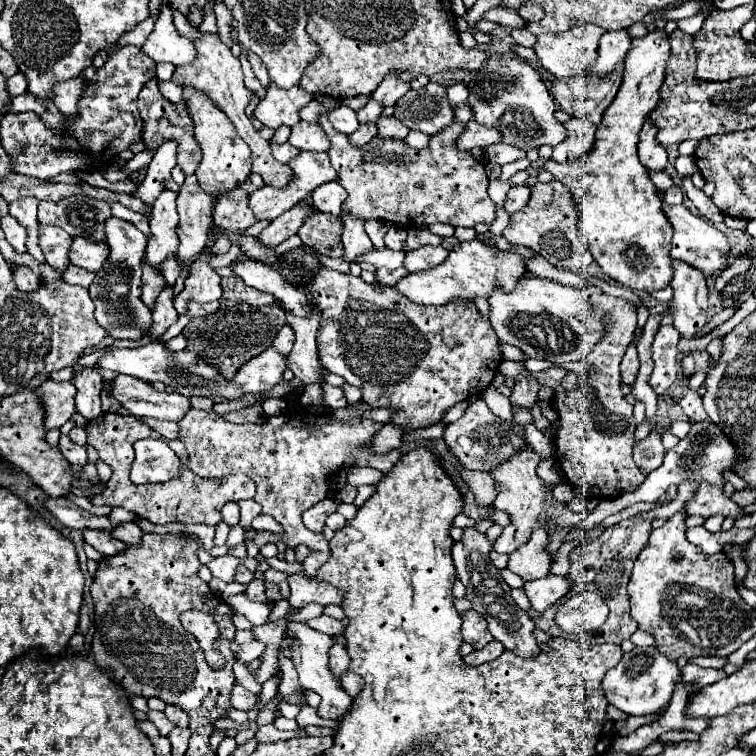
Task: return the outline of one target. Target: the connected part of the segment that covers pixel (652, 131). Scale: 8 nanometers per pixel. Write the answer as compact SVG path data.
M646 116L646 122L640 132L638 156L642 166L646 166L648 170L664 170L668 164L668 154L656 140L656 126L652 124L650 116Z

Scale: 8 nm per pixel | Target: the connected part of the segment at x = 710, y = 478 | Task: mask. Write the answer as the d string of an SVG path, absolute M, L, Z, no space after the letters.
M694 422L688 436L684 440L680 440L678 446L674 446L672 450L666 452L664 464L646 476L644 484L636 490L636 494L622 494L620 498L614 498L614 500L602 500L586 516L584 524L592 528L594 524L602 522L606 516L618 514L620 510L624 510L624 508L628 508L636 502L654 502L658 496L662 496L666 492L666 488L670 484L680 484L680 482L686 482L686 480L696 480L696 482L706 480L710 484L722 484L724 482L722 472L726 468L732 468L732 466L734 466L734 444L712 422Z

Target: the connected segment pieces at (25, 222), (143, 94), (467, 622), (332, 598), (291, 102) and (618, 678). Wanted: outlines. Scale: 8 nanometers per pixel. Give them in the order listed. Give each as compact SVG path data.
M22 198L22 200L10 202L10 214L28 230L28 238L26 238L28 254L32 254L38 262L44 262L44 254L38 244L40 230L38 230L38 220L36 220L36 208L38 208L36 198Z
M152 78L146 82L146 86L138 94L138 110L140 110L142 120L144 120L144 144L146 144L146 148L156 148L162 142L174 138L174 142L178 142L178 166L184 170L186 176L194 174L196 166L198 166L198 158L202 158L202 152L198 150L198 142L194 142L194 124L190 122L190 116L186 114L184 104L172 106L160 94L156 78Z
M470 610L470 612L462 614L462 620L464 620L464 624L462 624L464 642L468 642L476 650L480 650L480 648L484 648L492 640L492 634L488 632L486 620L476 610Z
M292 574L288 578L290 584L290 606L302 610L306 604L320 604L320 606L328 606L328 604L338 604L342 606L344 602L344 594L342 590L338 590L336 586L328 586L328 582L318 582L318 580L310 580L304 574Z
M270 82L266 88L266 96L254 108L254 118L260 120L268 128L278 126L294 126L300 122L300 108L314 100L314 94L296 86L290 90L282 90Z
M650 646L626 652L620 664L606 672L602 688L612 706L616 706L628 716L644 716L644 714L660 714L668 706L678 680L680 670L676 662L668 660L656 646Z

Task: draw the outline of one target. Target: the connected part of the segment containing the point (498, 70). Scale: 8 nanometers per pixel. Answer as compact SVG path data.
M494 6L490 8L482 20L490 20L498 24L488 36L492 38L488 46L488 60L482 64L480 70L472 72L468 80L468 90L470 90L470 106L476 114L476 122L482 122L484 126L498 126L502 134L506 134L506 144L518 146L526 150L526 146L556 146L566 138L566 128L554 118L554 100L542 82L540 74L536 68L526 64L524 60L518 58L514 52L514 38L510 36L512 30L524 28L526 22L518 16L514 8L504 8L504 6Z

